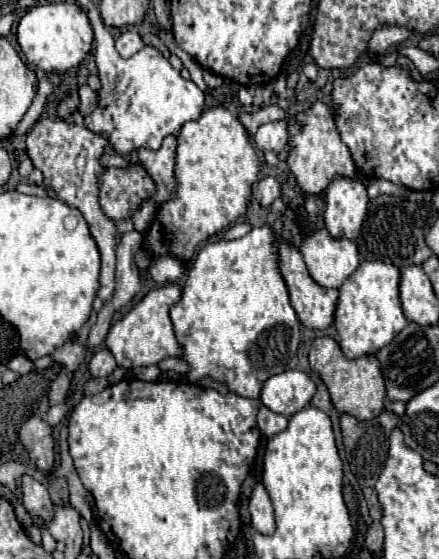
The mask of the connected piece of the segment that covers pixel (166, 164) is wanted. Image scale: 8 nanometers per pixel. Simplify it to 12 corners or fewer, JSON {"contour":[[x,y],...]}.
{"contour":[[176,137],[158,151],[138,149],[138,159],[158,185],[156,211],[176,191]]}

